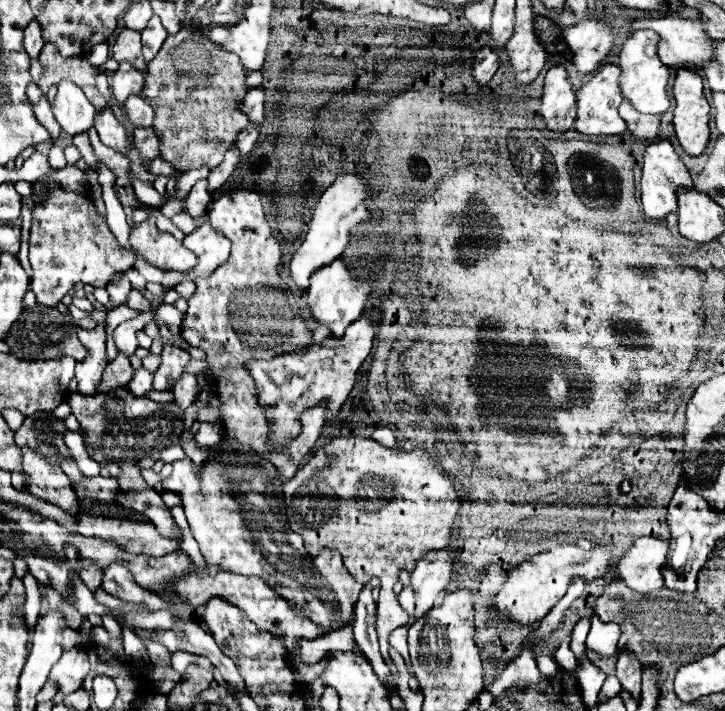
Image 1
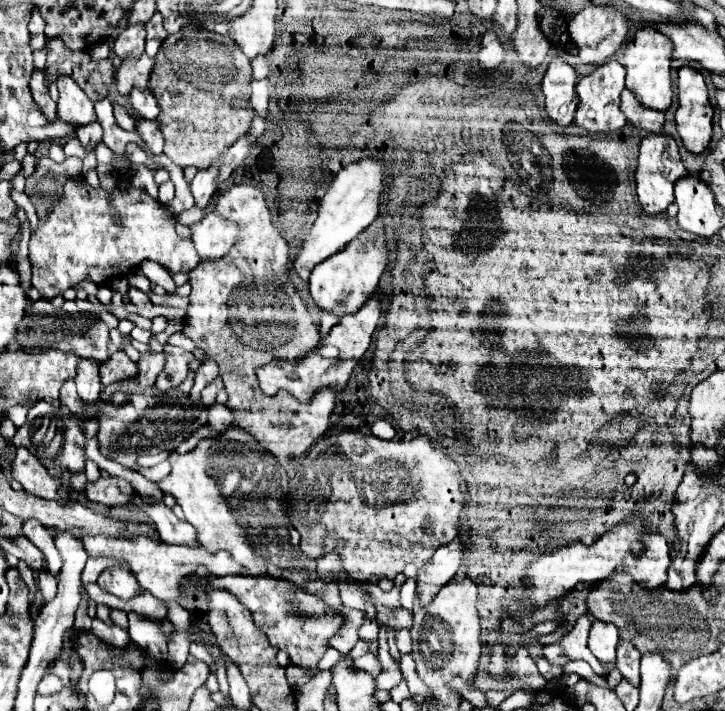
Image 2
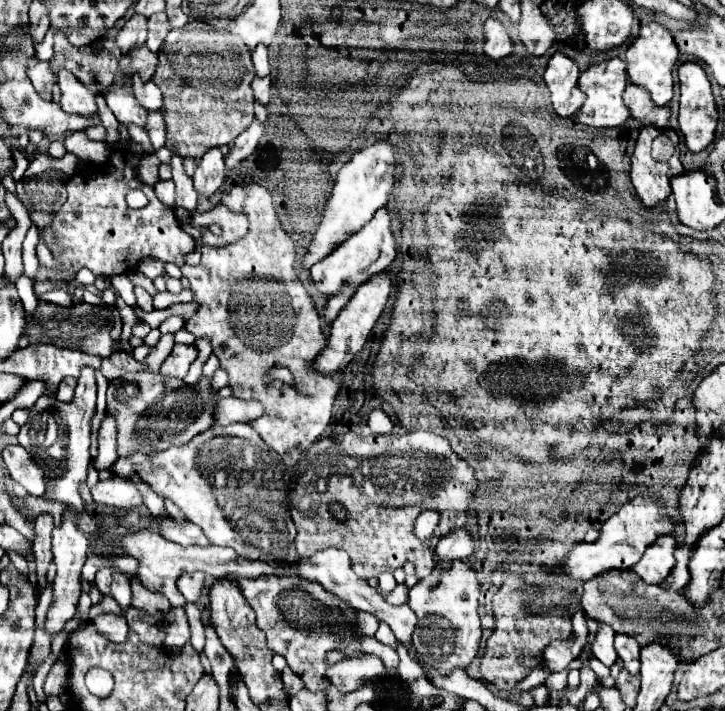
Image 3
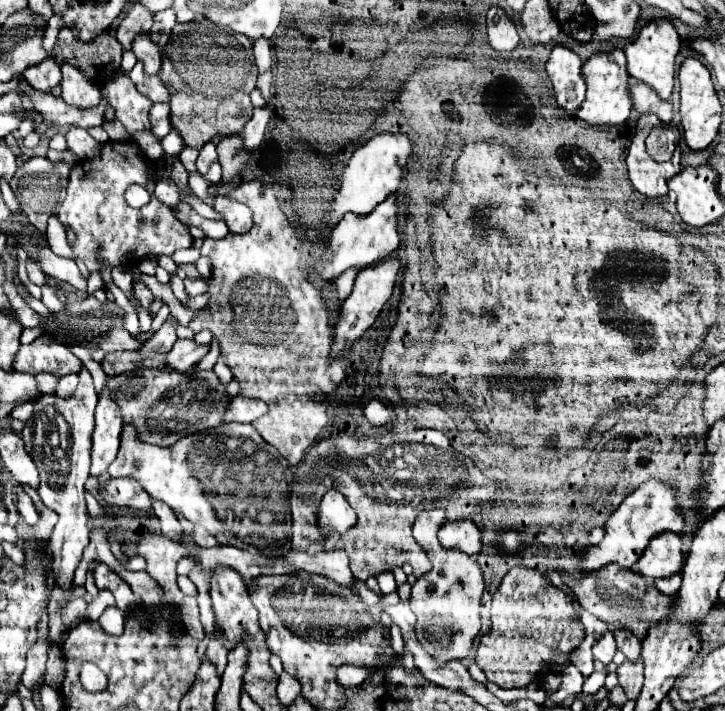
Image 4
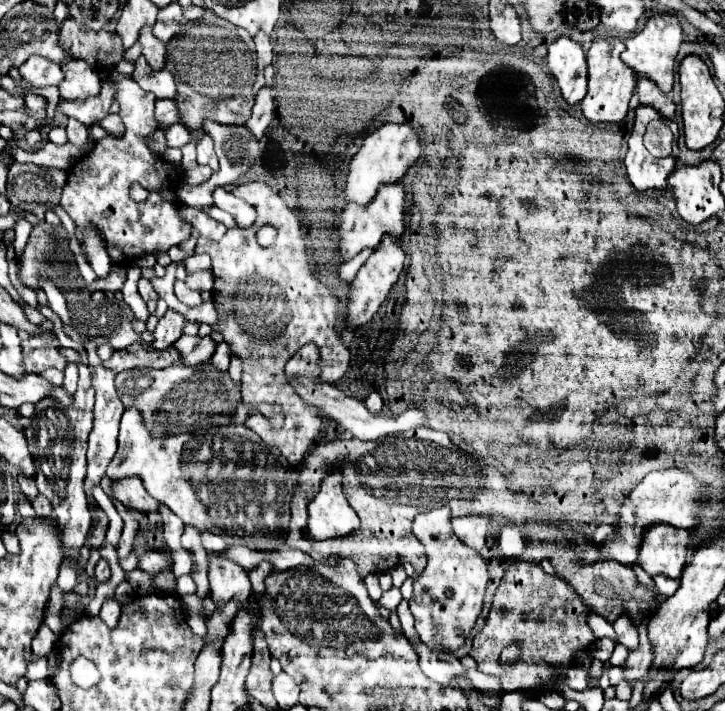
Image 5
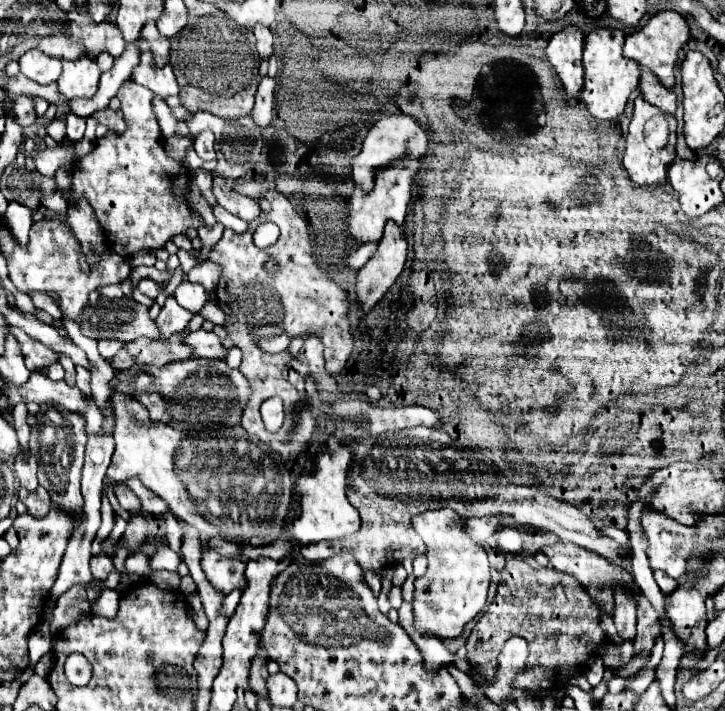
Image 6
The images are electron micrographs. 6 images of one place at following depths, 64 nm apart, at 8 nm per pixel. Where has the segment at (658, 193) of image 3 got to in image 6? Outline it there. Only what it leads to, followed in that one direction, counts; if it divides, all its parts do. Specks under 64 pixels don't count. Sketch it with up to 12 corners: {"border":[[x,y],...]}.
{"border":[[642,96],[626,138],[624,168],[636,186],[666,182],[670,148],[652,152],[644,124],[660,110]]}

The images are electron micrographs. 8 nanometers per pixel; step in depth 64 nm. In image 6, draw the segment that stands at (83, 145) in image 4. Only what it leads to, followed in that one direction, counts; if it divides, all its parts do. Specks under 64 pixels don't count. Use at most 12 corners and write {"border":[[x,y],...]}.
{"border":[[66,115],[66,134],[72,142],[84,136],[84,120]]}

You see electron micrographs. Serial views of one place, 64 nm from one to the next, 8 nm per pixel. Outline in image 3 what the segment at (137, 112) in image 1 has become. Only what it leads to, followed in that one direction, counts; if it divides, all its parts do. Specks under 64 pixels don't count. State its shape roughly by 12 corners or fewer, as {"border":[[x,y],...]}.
{"border":[[132,76],[132,88],[146,110],[160,110],[162,90],[154,80]]}

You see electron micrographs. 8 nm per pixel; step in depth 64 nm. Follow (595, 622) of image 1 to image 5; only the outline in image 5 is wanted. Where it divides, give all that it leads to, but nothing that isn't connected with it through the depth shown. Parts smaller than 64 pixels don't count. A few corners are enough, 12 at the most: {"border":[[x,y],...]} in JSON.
{"border":[[604,637],[592,645],[593,658],[605,663],[616,642]]}

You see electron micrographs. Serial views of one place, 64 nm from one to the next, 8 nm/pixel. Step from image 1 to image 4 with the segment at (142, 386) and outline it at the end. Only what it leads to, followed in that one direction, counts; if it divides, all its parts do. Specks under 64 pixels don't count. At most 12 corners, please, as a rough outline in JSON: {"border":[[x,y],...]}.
{"border":[[164,322],[144,344],[144,354],[168,352],[178,340],[176,324]]}

